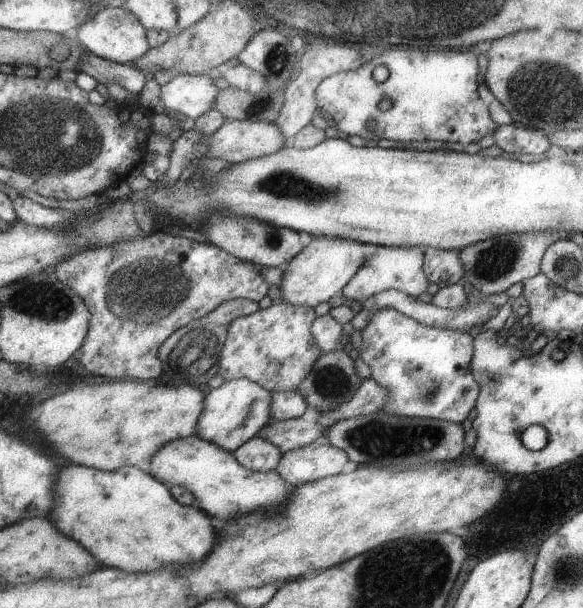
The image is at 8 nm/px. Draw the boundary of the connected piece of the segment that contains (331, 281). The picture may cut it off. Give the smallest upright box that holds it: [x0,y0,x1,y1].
[279,235,372,308]

